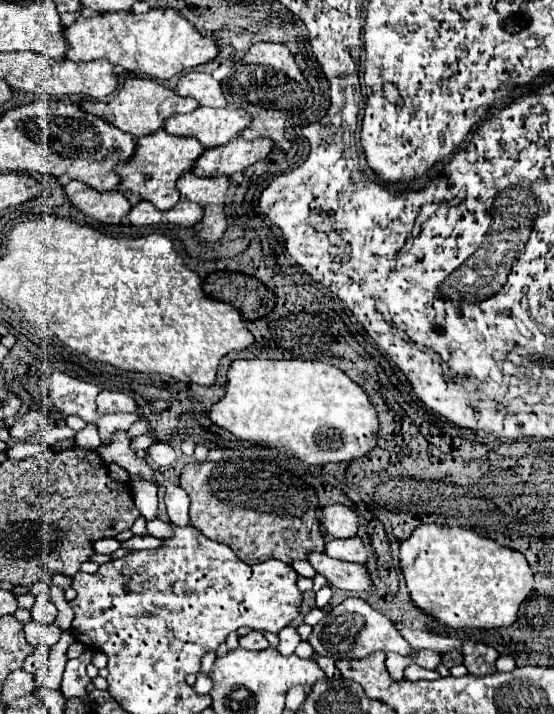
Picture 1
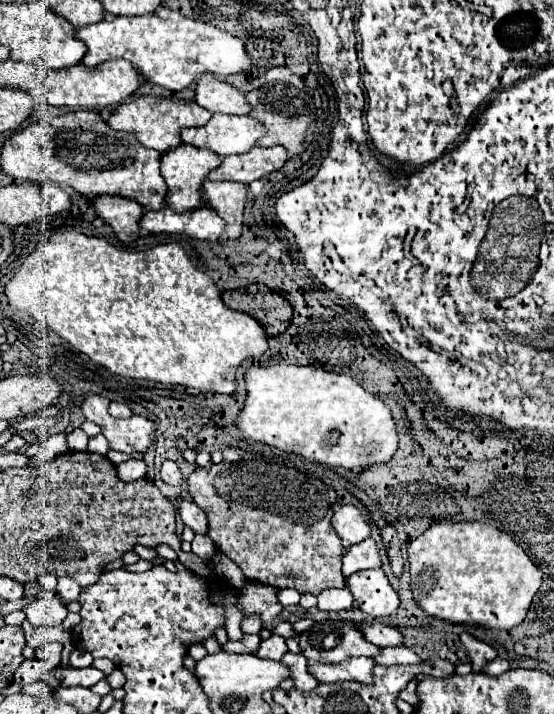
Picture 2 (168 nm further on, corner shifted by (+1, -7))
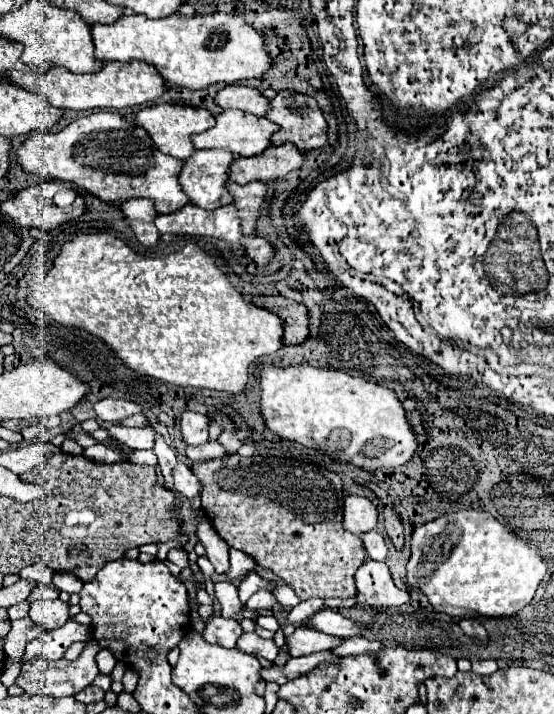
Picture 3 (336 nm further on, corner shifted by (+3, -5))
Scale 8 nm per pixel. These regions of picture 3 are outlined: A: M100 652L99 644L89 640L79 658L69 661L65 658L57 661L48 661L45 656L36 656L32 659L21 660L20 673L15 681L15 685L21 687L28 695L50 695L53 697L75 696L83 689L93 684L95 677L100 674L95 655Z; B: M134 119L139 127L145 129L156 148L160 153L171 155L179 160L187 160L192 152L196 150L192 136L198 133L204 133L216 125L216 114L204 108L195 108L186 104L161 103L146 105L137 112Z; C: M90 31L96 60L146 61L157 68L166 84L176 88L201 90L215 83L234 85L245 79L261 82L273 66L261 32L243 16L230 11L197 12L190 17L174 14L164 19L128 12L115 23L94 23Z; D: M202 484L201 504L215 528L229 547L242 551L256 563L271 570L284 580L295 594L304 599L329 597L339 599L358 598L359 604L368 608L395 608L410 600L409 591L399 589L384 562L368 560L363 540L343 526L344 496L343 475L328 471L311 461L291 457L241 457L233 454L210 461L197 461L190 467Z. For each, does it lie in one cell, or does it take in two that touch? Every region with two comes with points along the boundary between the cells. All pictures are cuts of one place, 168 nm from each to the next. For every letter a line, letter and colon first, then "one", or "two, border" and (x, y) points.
A: one
B: one
C: one
D: two, border (368, 560), (354, 573), (357, 596)

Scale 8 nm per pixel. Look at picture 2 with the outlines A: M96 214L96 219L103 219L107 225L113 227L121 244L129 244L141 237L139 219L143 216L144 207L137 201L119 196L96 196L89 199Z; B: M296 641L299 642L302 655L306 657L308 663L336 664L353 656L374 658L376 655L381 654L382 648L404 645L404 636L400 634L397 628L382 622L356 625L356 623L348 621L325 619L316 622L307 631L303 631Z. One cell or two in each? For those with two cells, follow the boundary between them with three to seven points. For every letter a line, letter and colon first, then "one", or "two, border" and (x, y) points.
A: one
B: two, border (359, 625), (364, 636), (381, 648)

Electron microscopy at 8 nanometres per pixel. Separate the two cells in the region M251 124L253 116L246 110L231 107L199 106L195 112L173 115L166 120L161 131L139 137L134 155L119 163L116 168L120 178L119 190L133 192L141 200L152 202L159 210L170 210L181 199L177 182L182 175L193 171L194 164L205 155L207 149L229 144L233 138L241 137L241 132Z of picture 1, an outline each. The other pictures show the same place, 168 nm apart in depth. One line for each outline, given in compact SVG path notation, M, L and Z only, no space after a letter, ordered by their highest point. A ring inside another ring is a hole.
M199 106L195 112L173 115L163 129L167 134L199 140L209 149L225 146L233 138L241 137L241 132L251 124L253 116L244 109Z
M164 129L153 135L139 137L134 155L116 168L120 178L119 190L133 192L141 200L152 202L159 210L170 210L181 199L178 180L185 172L193 171L194 164L205 155L206 150L199 140L167 134Z

